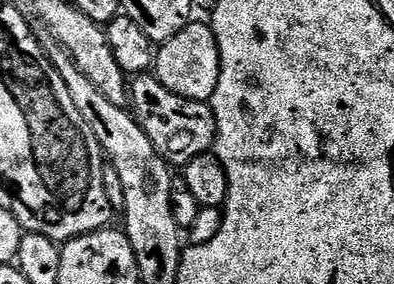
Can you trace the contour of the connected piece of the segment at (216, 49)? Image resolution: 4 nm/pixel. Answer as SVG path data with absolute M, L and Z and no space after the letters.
M197 19L191 20L180 32L172 35L172 39L161 42L154 55L152 73L168 91L175 92L184 99L209 102L216 91L216 83L220 83L220 47L216 43L213 24L206 22L205 25Z

